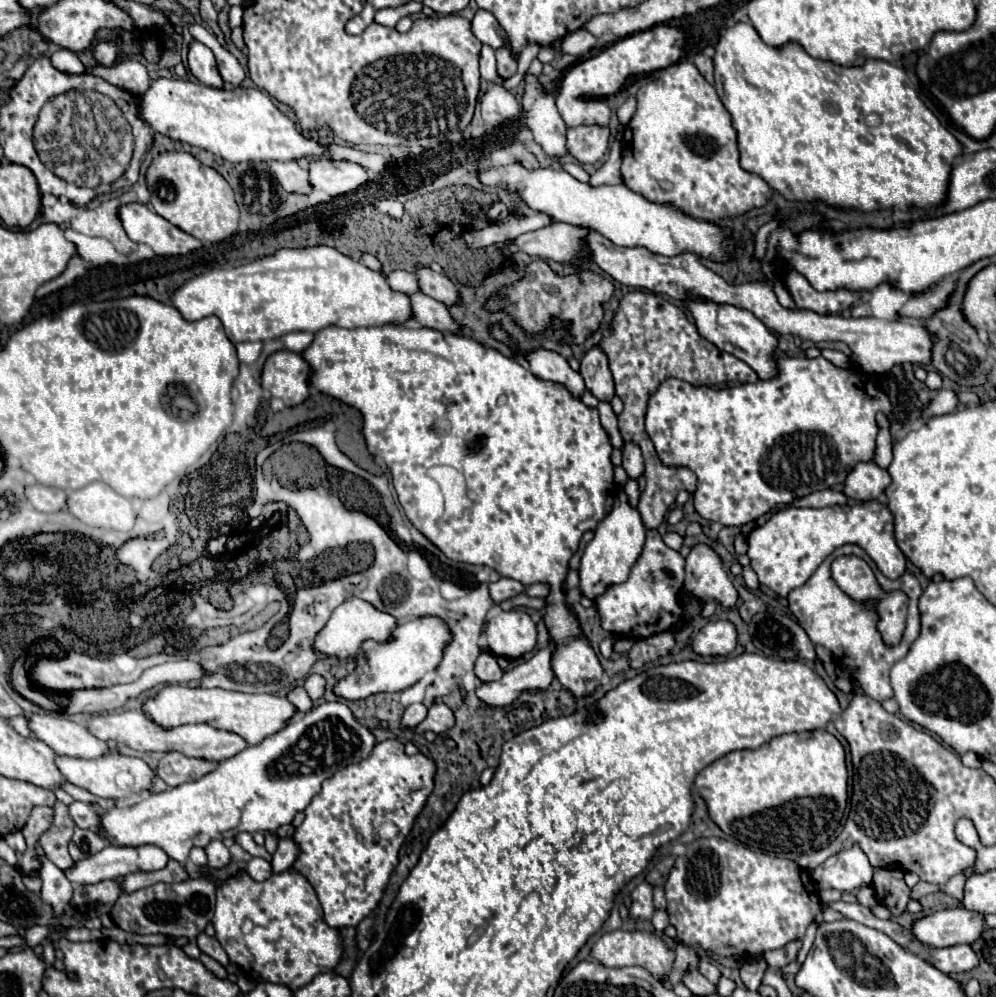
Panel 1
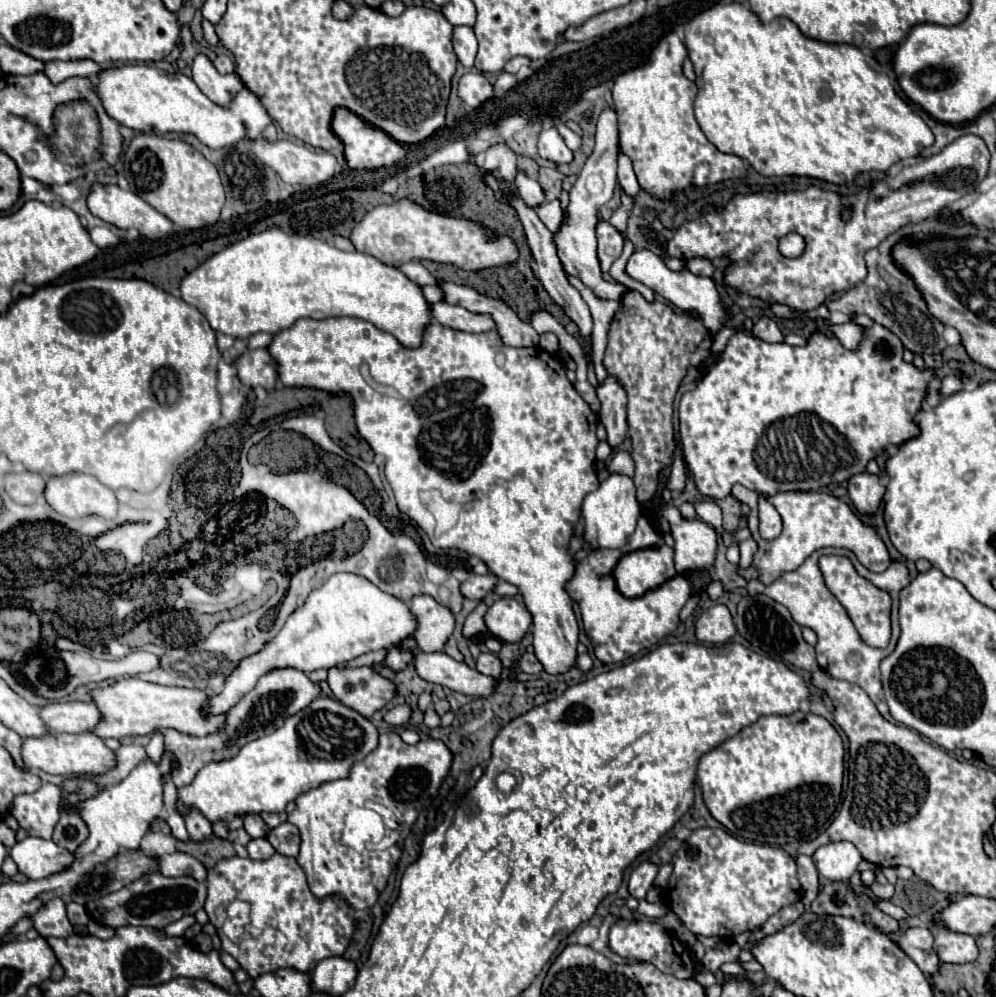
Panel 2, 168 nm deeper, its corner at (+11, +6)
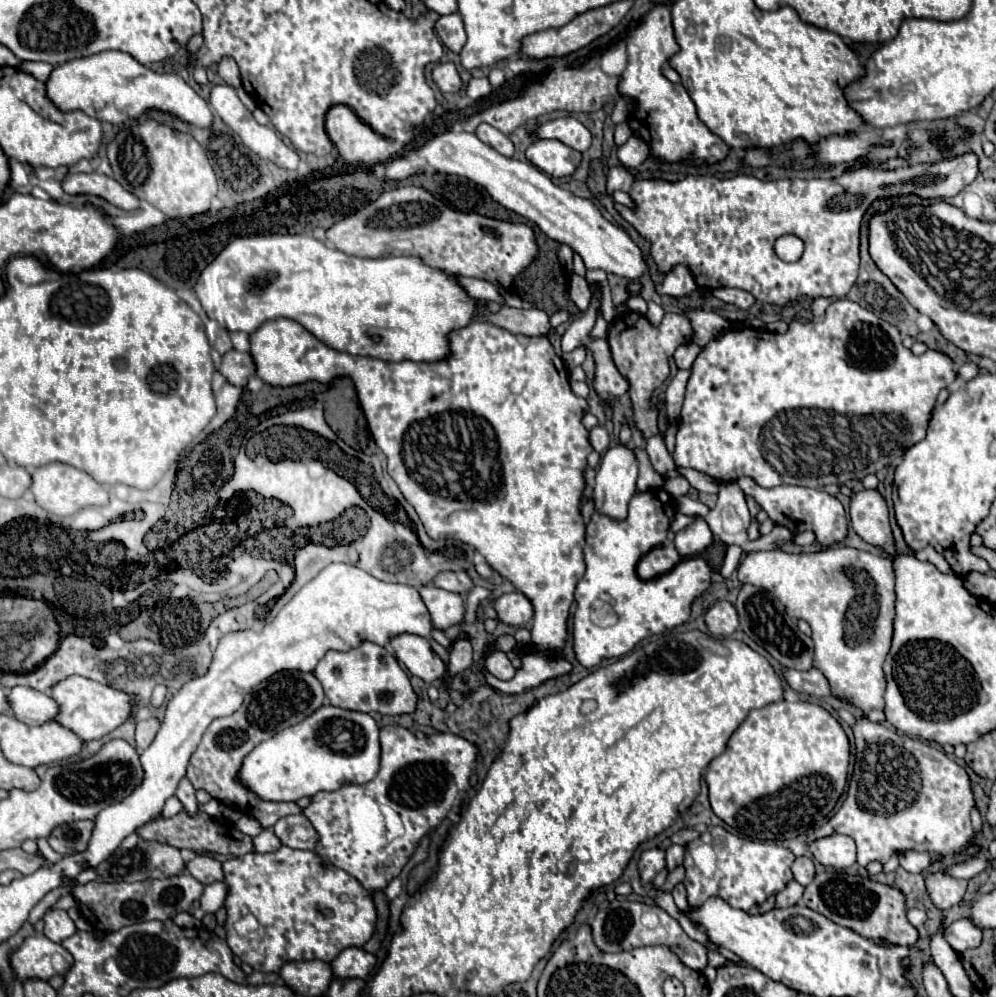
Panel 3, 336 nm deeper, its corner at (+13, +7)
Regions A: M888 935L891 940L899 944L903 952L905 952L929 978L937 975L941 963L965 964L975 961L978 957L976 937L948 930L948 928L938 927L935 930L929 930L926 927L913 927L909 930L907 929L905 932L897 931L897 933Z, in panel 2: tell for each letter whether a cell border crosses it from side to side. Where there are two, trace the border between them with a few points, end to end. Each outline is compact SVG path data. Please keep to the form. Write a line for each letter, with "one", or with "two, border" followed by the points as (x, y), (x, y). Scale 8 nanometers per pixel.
A: two, border (933, 930), (933, 948), (941, 962)

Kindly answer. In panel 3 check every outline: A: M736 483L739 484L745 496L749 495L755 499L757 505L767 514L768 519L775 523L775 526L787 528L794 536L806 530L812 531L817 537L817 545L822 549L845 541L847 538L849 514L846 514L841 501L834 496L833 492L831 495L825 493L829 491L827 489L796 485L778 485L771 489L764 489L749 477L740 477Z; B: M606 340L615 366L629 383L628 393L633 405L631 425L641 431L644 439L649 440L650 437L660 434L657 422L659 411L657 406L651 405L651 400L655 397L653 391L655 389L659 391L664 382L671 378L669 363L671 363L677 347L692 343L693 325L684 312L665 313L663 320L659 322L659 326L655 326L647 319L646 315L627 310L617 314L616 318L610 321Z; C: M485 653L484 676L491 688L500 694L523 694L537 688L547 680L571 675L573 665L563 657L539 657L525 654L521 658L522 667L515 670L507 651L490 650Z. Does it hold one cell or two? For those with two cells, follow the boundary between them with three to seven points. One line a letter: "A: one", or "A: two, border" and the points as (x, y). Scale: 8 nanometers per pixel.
A: one
B: one
C: two, border (516, 670), (513, 676), (506, 680), (497, 678), (488, 671), (484, 671)

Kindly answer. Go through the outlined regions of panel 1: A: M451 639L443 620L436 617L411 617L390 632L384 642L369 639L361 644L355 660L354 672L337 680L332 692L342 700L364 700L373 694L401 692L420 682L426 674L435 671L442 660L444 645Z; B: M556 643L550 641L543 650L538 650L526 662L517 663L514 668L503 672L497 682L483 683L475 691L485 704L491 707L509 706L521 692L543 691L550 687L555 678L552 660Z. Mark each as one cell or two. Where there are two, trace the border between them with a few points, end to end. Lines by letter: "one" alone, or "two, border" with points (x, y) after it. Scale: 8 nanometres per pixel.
A: one
B: one

